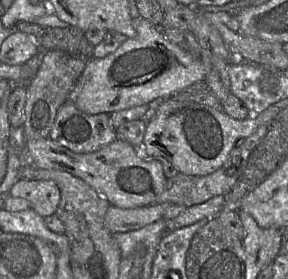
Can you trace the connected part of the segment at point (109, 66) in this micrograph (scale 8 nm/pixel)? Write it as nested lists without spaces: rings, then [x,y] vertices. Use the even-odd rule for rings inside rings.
[[[139,16],[132,19],[132,24],[137,32],[135,38],[127,38],[116,51],[103,58],[88,59],[83,72],[69,94],[69,100],[80,111],[90,115],[100,113],[110,114],[149,104],[158,98],[171,98],[176,92],[196,82],[205,80],[208,74],[208,67],[206,67],[200,56],[195,56],[168,41],[163,32],[147,19]]]

